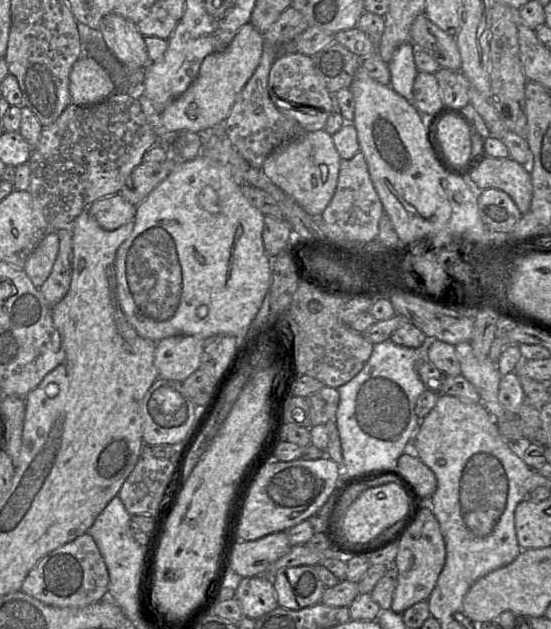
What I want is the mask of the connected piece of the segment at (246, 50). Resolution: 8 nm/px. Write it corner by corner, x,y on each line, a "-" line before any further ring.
251,23
243,25
224,50
209,54
203,59
194,82
161,113
158,113
138,92
137,97
142,110
157,134
157,138
168,138
186,131
204,132
208,128
225,123
238,94
259,64
263,44
263,34
256,27

